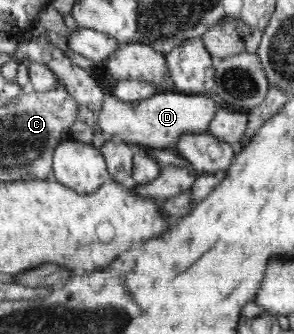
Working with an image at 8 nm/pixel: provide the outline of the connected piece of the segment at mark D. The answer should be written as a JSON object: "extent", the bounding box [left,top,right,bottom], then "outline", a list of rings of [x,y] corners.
{"extent":[97,92,220,148],"outline":[[[158,92],[150,98],[125,102],[116,95],[106,95],[102,110],[97,114],[97,126],[108,140],[118,140],[138,147],[172,148],[184,134],[208,133],[208,125],[219,109],[220,101],[205,95],[178,92]]]}

